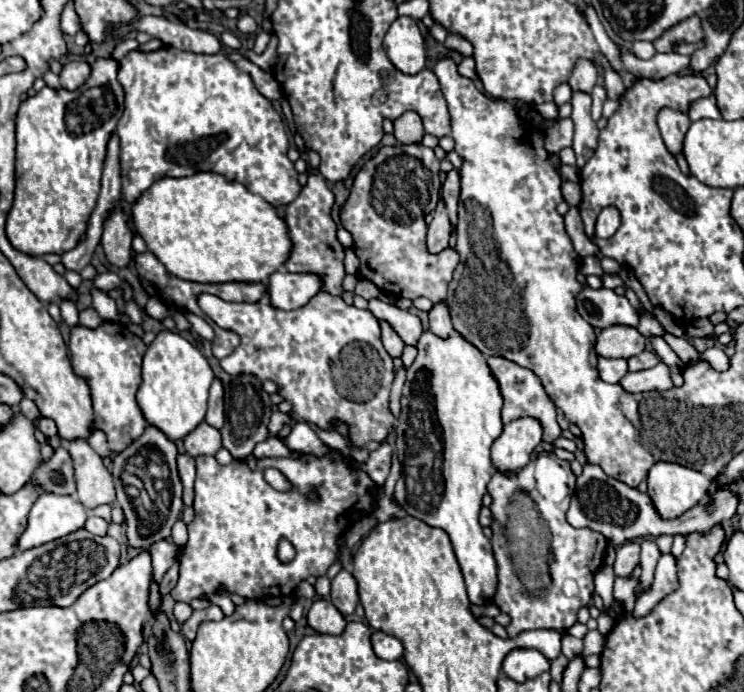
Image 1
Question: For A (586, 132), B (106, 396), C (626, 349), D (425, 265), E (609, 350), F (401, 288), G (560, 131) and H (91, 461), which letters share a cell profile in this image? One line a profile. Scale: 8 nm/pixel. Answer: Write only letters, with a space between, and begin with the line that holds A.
A
B
C E
D F
G
H

